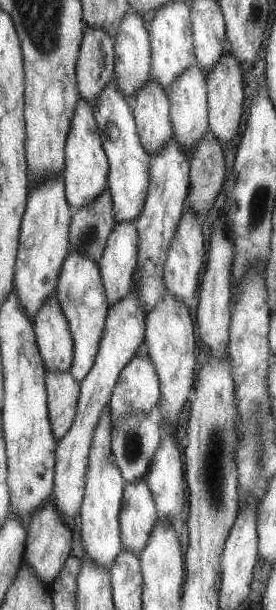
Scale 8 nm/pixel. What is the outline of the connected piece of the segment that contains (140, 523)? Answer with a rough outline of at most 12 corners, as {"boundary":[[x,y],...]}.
{"boundary":[[145,481],[126,483],[122,549],[140,557],[157,507]]}

